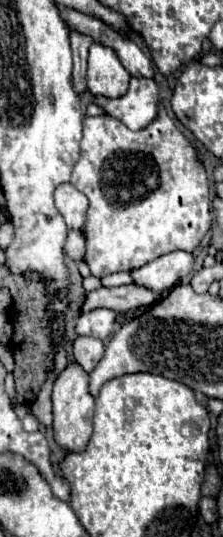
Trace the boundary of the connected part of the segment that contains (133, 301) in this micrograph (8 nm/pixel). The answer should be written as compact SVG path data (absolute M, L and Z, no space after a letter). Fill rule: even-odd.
M123 285L123 287L109 287L109 289L101 287L97 291L87 293L81 313L93 311L99 307L107 307L113 311L129 311L141 305L153 305L155 301L157 301L155 293L137 285Z

